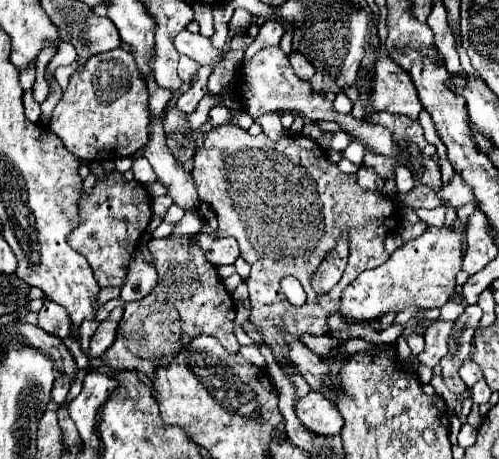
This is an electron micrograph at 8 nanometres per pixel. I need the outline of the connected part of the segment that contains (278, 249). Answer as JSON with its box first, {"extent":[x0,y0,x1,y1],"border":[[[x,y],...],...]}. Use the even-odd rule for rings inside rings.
{"extent":[192,126,400,402],"border":[[[218,126],[216,130],[204,134],[204,146],[198,150],[194,158],[196,160],[194,170],[192,170],[192,178],[196,182],[200,200],[206,200],[216,212],[216,218],[220,224],[216,230],[216,236],[236,238],[242,252],[240,256],[252,266],[252,272],[246,278],[246,284],[250,290],[250,302],[252,302],[250,322],[260,328],[262,340],[272,350],[274,360],[280,366],[288,366],[284,374],[294,384],[294,390],[296,390],[294,402],[306,396],[312,388],[308,388],[308,384],[304,382],[304,378],[300,376],[296,368],[290,368],[292,366],[288,356],[290,348],[288,348],[288,342],[284,340],[284,334],[290,334],[294,340],[298,340],[302,334],[308,334],[308,336],[326,334],[328,314],[340,310],[342,290],[352,280],[356,280],[360,272],[368,268],[376,268],[390,258],[390,254],[384,248],[384,240],[388,234],[392,234],[398,228],[398,222],[400,222],[398,204],[392,202],[392,198],[380,196],[380,194],[376,196],[374,192],[360,188],[356,182],[356,174],[340,172],[338,166],[326,158],[326,154],[318,154],[312,158],[312,152],[320,152],[320,146],[306,136],[290,134],[274,144],[266,134],[250,136],[246,130],[238,126]],[[344,232],[350,232],[350,258],[348,258],[346,272],[340,284],[336,284],[336,288],[328,292],[328,296],[320,296],[312,292],[310,278],[314,270],[320,266],[322,258],[336,246],[336,240]],[[284,276],[296,276],[300,280],[300,284],[304,286],[308,294],[308,300],[304,306],[292,306],[284,298],[284,294],[280,292],[280,280]]]}

